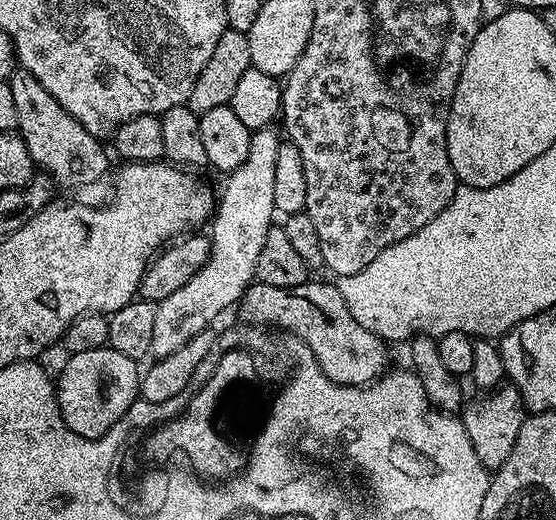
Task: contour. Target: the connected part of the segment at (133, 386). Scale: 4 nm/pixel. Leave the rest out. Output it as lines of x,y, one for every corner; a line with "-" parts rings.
110,347
71,352
65,357
66,365
56,376
56,391
60,414
76,434
89,440
100,438
122,422
122,416
140,396
140,364
132,358
124,358

